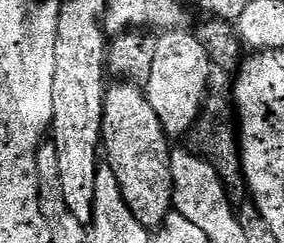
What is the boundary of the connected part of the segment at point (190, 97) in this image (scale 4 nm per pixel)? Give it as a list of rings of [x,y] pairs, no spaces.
[[[167,33],[156,42],[153,53],[153,69],[149,73],[149,81],[145,85],[145,94],[149,105],[153,105],[153,113],[163,126],[168,137],[186,136],[191,126],[199,120],[199,113],[208,98],[207,82],[213,74],[210,57],[205,46],[195,33]]]

